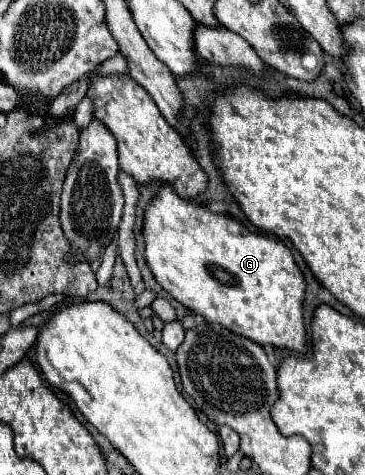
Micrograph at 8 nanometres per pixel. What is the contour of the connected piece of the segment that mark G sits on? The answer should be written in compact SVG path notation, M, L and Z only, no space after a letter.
M163 186L145 214L145 258L157 282L191 312L201 314L207 322L217 322L231 332L251 338L263 346L289 348L307 352L307 332L303 320L305 276L293 260L291 250L281 242L249 232L239 220L219 216L199 204L177 196L171 186Z

